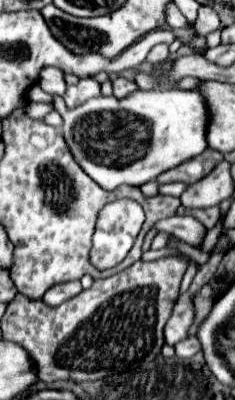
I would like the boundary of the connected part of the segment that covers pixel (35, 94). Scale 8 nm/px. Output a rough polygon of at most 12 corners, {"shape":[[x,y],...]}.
{"shape":[[38,84],[28,90],[30,102],[46,102],[54,106],[54,98]]}

